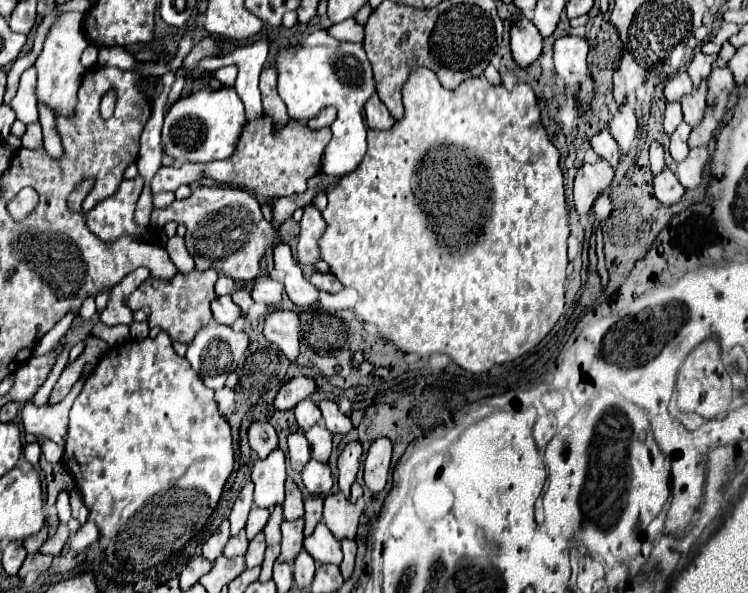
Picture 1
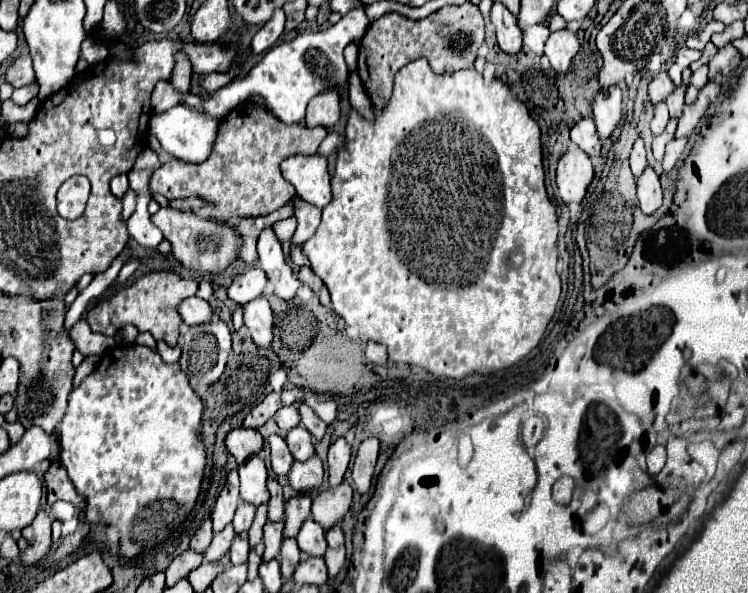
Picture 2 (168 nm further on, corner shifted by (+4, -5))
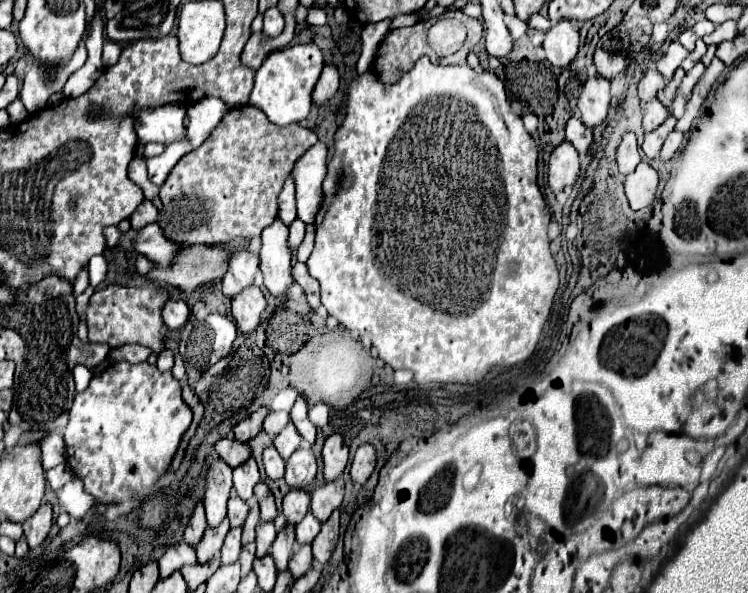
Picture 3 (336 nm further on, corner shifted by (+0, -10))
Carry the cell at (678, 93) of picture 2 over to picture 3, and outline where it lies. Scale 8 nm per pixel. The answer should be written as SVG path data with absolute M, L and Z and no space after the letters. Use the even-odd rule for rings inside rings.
M678 67L678 69L674 71L674 77L666 83L666 87L658 91L658 99L660 99L666 107L670 107L670 103L672 103L672 99L674 99L674 93L676 93L676 87L680 85L682 77L684 77L684 69Z

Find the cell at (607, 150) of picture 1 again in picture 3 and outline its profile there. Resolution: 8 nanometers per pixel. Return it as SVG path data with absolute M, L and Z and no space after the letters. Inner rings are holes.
M570 117L566 123L566 139L576 147L580 155L584 155L592 145L592 131L584 127L584 123L578 117Z

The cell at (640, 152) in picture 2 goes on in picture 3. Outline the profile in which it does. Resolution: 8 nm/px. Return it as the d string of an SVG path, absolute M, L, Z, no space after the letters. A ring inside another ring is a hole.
M624 133L622 135L622 141L616 149L616 163L618 163L618 171L622 175L632 173L636 169L636 165L640 163L640 153L638 153L634 133Z

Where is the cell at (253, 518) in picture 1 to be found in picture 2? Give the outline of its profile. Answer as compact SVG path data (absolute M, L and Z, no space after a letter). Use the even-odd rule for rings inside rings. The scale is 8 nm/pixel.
M242 502L242 504L238 506L236 516L234 516L234 522L232 522L236 534L242 534L242 532L248 532L248 530L250 530L250 526L252 526L252 522L254 522L254 512L256 512L256 508L254 508L252 504Z

